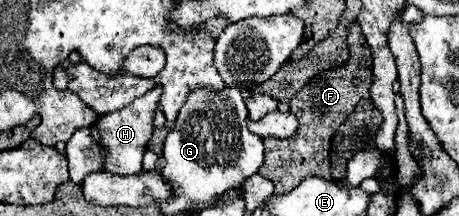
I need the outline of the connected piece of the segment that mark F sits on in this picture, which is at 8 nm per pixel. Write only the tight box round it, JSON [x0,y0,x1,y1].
[259,22,373,196]

